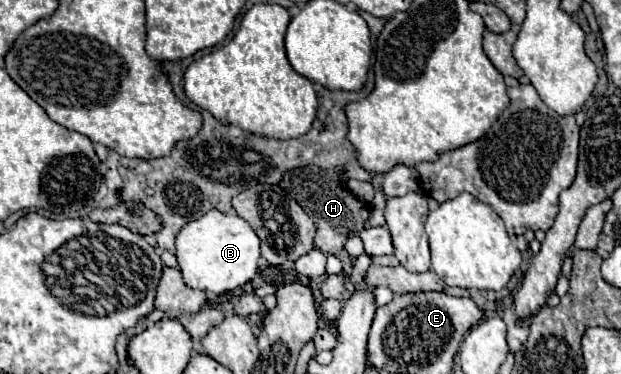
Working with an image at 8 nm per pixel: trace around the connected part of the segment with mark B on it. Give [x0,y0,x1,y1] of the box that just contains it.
[176,210,260,294]

